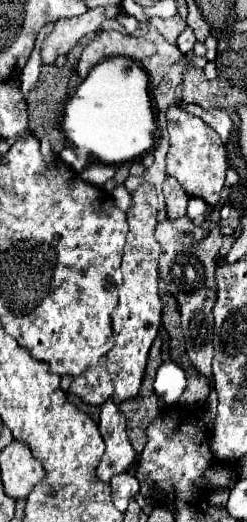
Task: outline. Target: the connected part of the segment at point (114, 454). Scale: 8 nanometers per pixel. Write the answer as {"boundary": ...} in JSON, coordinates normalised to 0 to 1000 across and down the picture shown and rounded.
{"boundary":[[[441,762],[409,778],[409,805],[401,805],[401,824],[425,843],[425,870],[409,881],[409,893],[393,897],[393,912],[417,923],[441,923],[466,908],[514,904],[555,870],[506,831],[506,797],[474,782],[474,774]]]}

